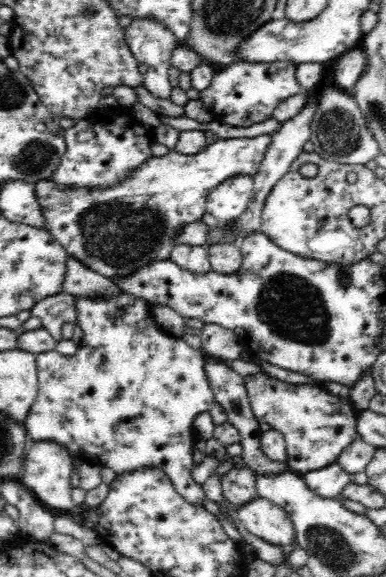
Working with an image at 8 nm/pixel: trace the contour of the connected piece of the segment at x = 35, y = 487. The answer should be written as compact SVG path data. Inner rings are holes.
M33 441L33 445L26 451L21 482L49 510L56 514L68 512L74 507L71 498L73 471L74 455L69 449L52 441Z

